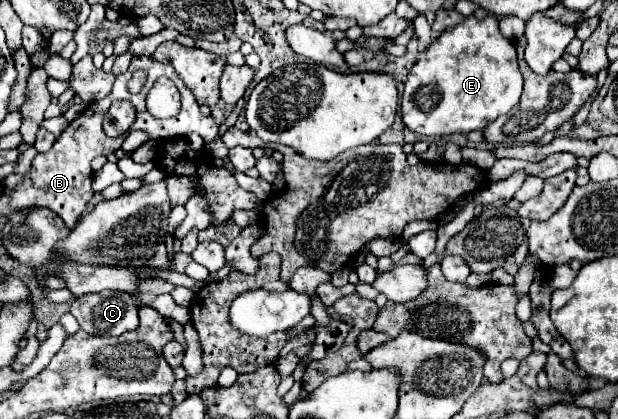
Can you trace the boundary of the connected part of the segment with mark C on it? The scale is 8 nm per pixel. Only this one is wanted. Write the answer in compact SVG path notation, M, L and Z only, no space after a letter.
M108 290L80 296L72 302L70 314L92 336L120 336L136 330L140 324L138 304L126 292Z

